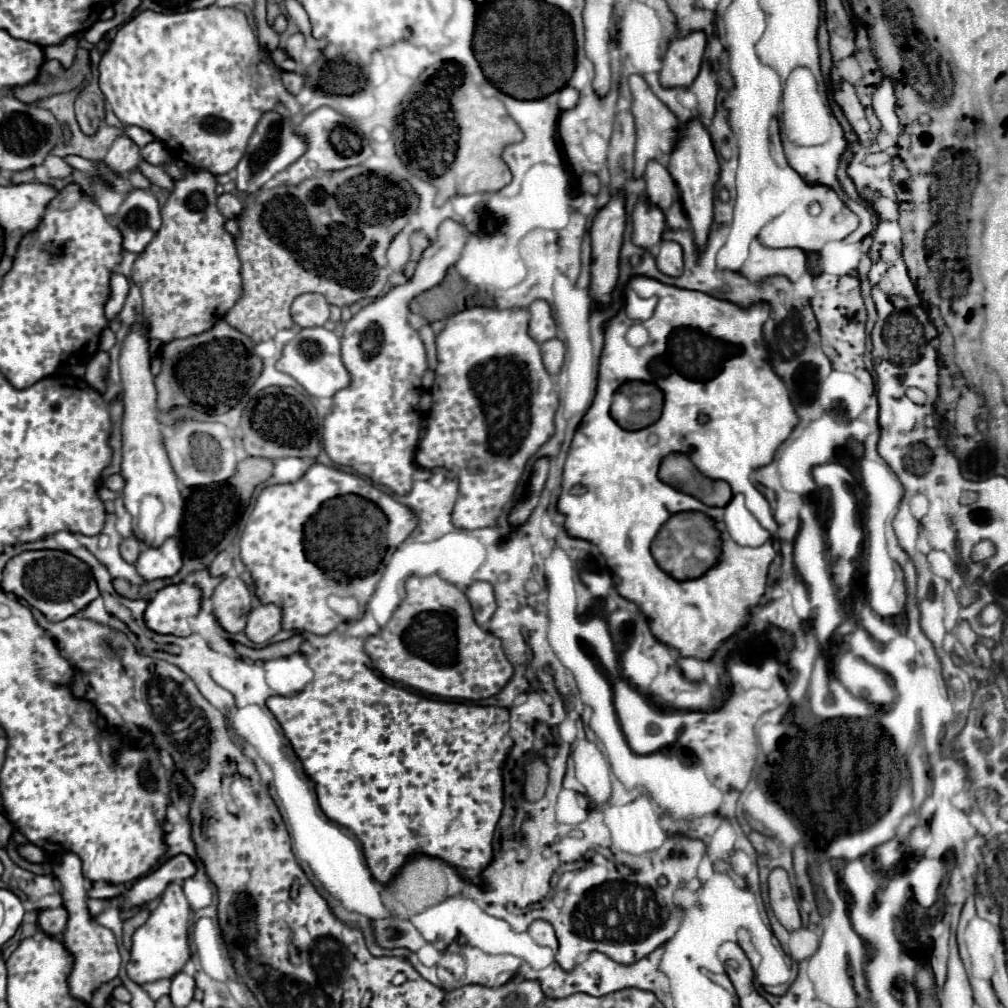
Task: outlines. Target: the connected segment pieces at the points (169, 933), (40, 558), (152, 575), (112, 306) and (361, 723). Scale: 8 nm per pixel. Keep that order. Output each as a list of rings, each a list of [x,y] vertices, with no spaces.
[[[171,883],[163,897],[161,905],[151,913],[151,917],[133,933],[131,945],[131,959],[127,963],[127,975],[135,983],[151,983],[159,979],[169,979],[183,969],[189,959],[189,945],[187,945],[187,927],[191,923],[189,903],[181,891],[179,883]]]
[[[25,551],[13,557],[3,569],[1,589],[37,607],[49,621],[63,621],[75,615],[99,595],[89,567],[65,551]]]
[[[175,537],[167,539],[161,547],[145,547],[135,563],[137,573],[145,581],[173,577],[181,569],[181,551]]]
[[[113,273],[111,275],[111,293],[109,293],[109,299],[107,299],[107,305],[105,305],[105,317],[107,319],[113,319],[117,317],[117,313],[121,311],[121,305],[127,297],[127,291],[129,291],[129,281],[127,277],[123,277],[121,273]]]
[[[313,653],[307,657],[309,665],[315,667],[315,681],[311,681],[301,693],[291,697],[269,697],[267,709],[275,715],[279,721],[285,737],[291,741],[291,747],[295,749],[297,757],[303,763],[303,771],[311,781],[315,783],[317,801],[321,811],[335,823],[351,829],[365,851],[369,871],[373,879],[381,885],[387,885],[399,869],[415,855],[429,855],[443,859],[447,865],[451,865],[461,879],[473,883],[473,885],[485,885],[483,871],[493,861],[493,835],[495,827],[503,813],[503,765],[507,761],[509,751],[513,749],[513,739],[509,737],[509,711],[505,707],[483,707],[483,705],[465,705],[465,703],[453,703],[453,701],[439,701],[439,699],[427,699],[417,693],[411,693],[403,687],[395,687],[389,681],[385,681],[381,675],[377,675],[373,669],[365,667],[363,663],[341,663],[335,659],[329,659],[323,653]]]

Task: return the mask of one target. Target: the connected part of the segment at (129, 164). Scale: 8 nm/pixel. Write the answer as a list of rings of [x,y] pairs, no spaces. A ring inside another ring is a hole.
[[[121,135],[119,139],[115,139],[115,143],[111,145],[111,149],[107,151],[105,155],[105,165],[117,173],[119,177],[127,177],[133,169],[137,169],[141,161],[141,155],[139,155],[139,147],[127,139],[125,135]]]

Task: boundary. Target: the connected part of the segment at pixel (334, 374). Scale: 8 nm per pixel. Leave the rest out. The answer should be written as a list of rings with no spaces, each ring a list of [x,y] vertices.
[[[323,327],[301,329],[295,335],[295,339],[283,347],[283,353],[277,361],[277,369],[291,375],[313,397],[333,397],[339,389],[347,387],[351,381],[347,369],[341,363],[339,337]]]

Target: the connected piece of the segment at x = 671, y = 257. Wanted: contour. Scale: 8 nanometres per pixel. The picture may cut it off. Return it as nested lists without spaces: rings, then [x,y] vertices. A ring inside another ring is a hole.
[[[663,241],[659,255],[655,257],[657,269],[669,277],[679,277],[683,273],[683,251],[681,245],[673,241]]]

